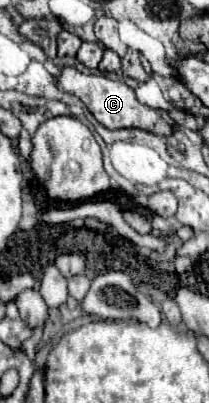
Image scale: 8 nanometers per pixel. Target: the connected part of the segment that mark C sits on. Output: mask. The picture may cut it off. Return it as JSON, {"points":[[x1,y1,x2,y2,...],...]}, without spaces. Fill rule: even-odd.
{"points":[[65,66,65,68,61,68,61,74,57,76,57,84,63,92,75,94,89,108,89,112,97,118,97,122,103,124,107,130,139,128,139,130,153,132,157,136,171,136,171,132,175,130,173,122,165,120,157,110,141,104,137,100,135,92,125,82,117,82,117,80,111,80,111,78,99,76,99,74,83,74,75,68]]}

